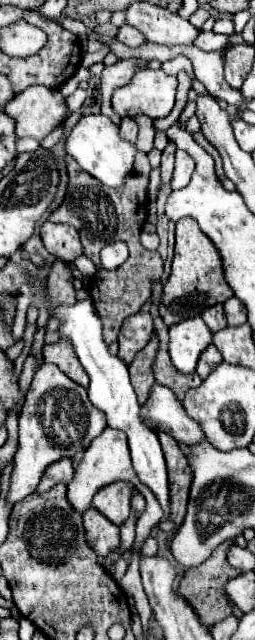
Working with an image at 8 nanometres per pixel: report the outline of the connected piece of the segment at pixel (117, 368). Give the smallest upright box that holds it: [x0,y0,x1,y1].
[52,299,170,517]

